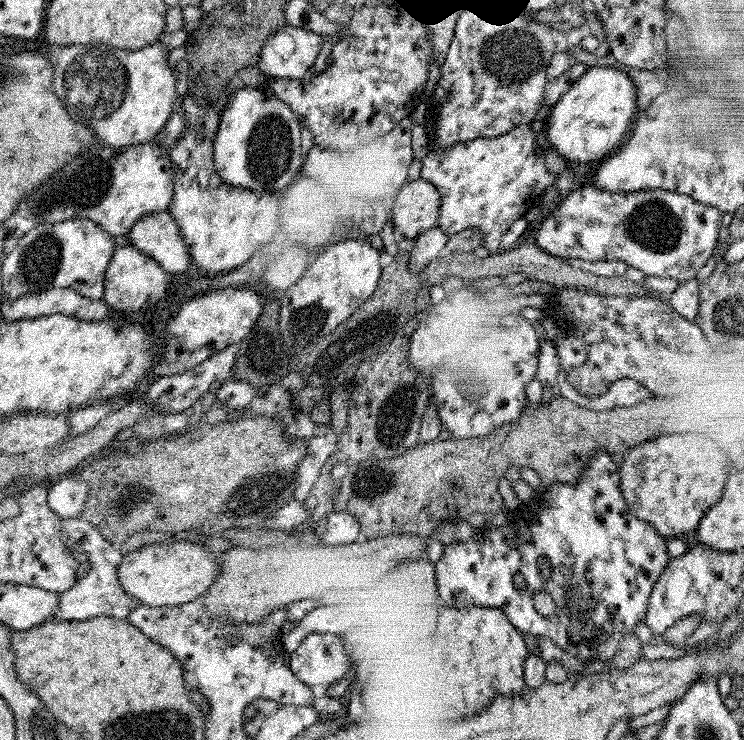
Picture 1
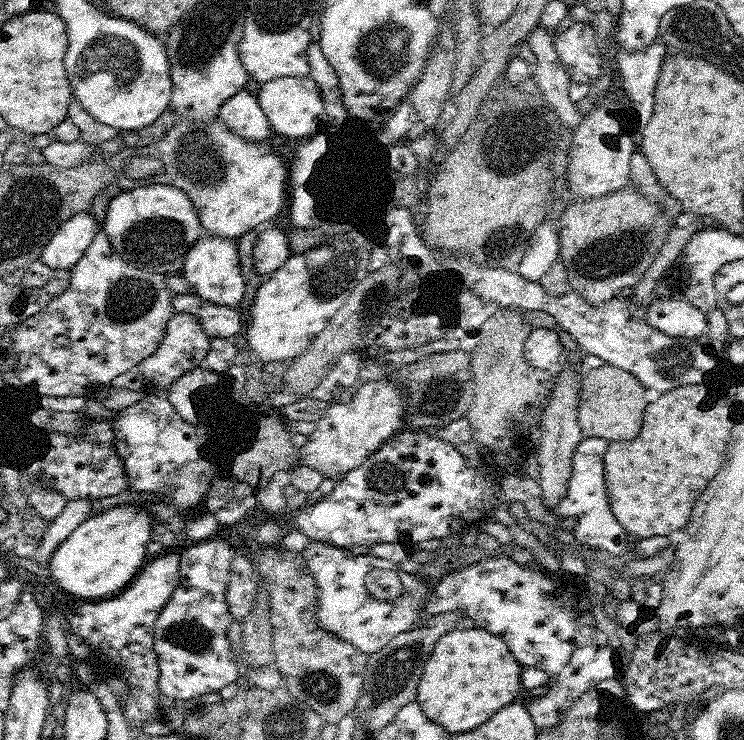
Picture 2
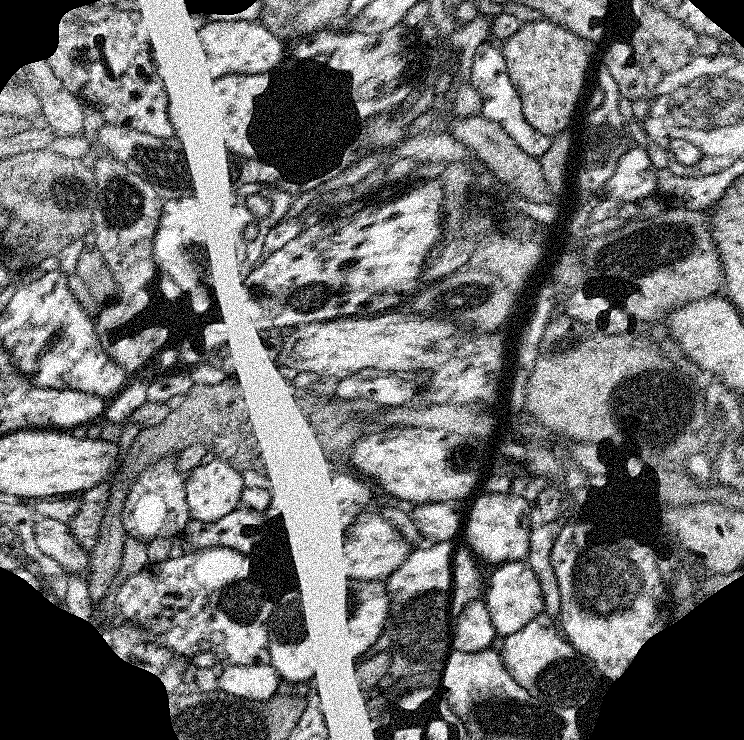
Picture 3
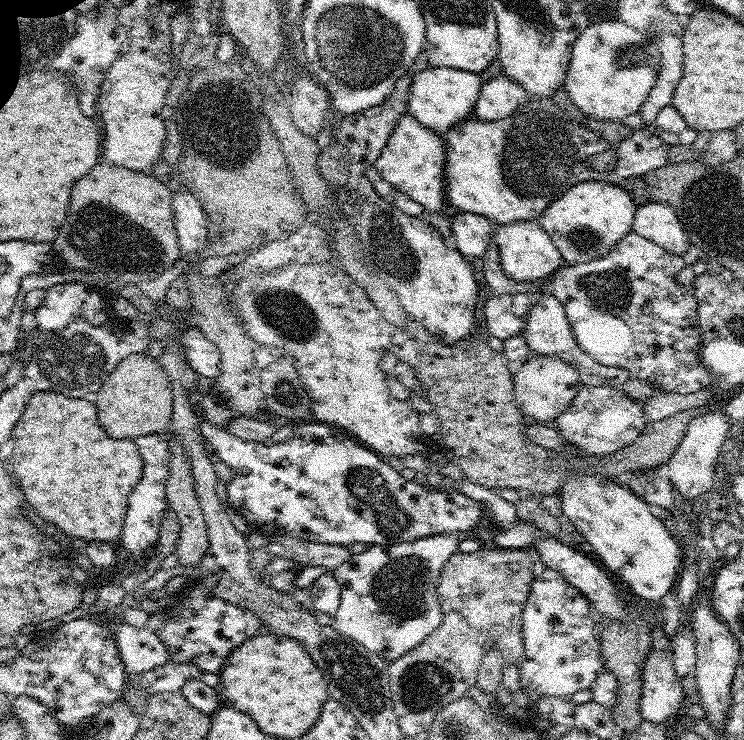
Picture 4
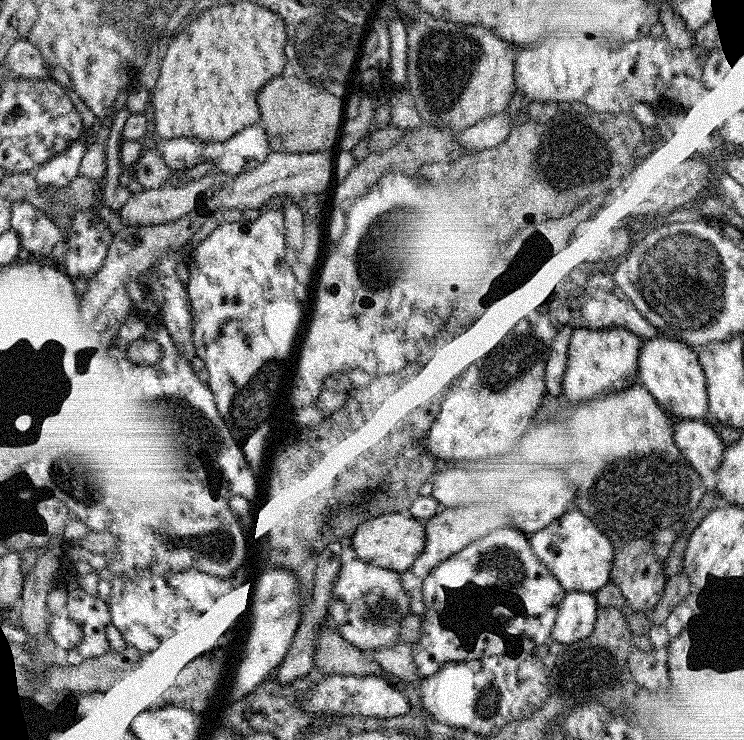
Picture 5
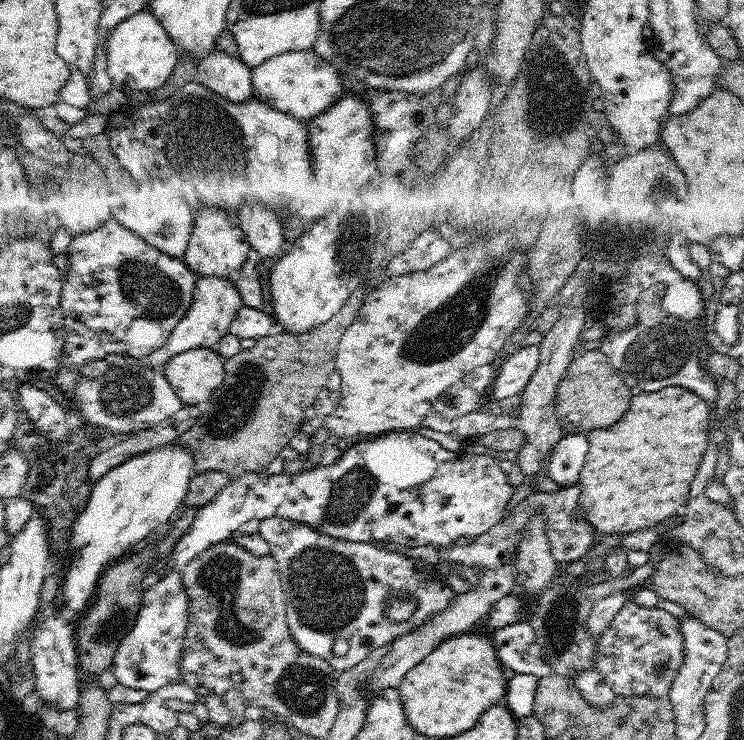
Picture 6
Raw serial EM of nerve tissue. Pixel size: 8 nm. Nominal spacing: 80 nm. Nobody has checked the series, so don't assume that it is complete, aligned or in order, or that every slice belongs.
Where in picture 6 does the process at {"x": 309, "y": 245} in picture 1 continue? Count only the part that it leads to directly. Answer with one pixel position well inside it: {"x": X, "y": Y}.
{"x": 219, "y": 243}

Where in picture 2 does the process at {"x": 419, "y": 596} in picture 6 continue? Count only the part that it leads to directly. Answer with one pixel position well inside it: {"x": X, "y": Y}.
{"x": 343, "y": 608}

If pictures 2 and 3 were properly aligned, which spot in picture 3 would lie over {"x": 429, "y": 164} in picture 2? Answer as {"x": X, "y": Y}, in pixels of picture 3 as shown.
{"x": 566, "y": 455}

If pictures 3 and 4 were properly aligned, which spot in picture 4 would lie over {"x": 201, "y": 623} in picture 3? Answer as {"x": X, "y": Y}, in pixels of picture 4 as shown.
{"x": 661, "y": 311}

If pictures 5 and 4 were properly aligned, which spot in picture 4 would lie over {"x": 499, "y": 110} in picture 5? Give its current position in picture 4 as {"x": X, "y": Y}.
{"x": 159, "y": 186}

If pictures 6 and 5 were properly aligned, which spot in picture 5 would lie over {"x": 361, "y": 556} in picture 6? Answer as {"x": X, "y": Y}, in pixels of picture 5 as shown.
{"x": 196, "y": 392}

